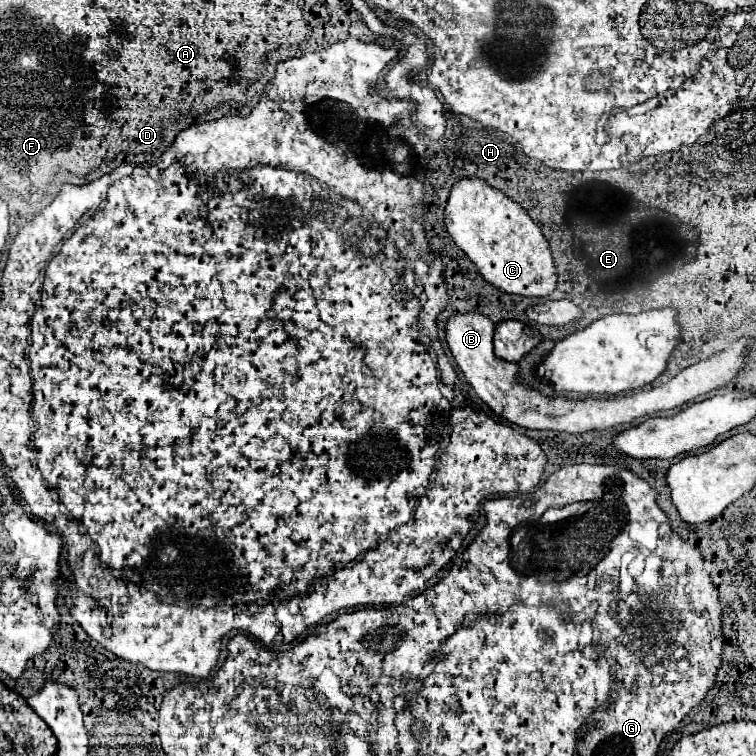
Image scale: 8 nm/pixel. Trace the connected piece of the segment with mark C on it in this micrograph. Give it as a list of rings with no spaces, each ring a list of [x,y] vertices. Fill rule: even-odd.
[[[462,178],[454,184],[444,222],[456,246],[476,264],[482,278],[506,294],[546,298],[556,290],[556,268],[546,238],[526,210],[482,180]]]

